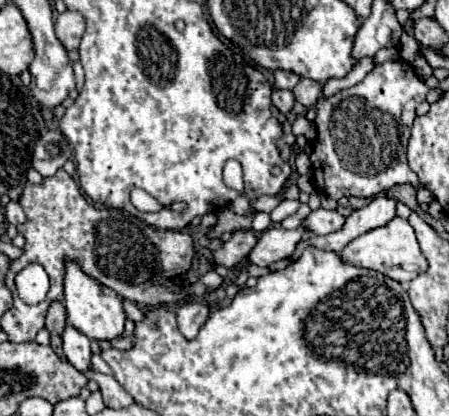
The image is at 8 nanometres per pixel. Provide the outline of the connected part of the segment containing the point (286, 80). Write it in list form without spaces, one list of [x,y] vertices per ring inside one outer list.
[[[276,71],[274,79],[276,79],[278,89],[294,89],[300,81],[300,77],[296,73],[290,73],[290,71]]]

